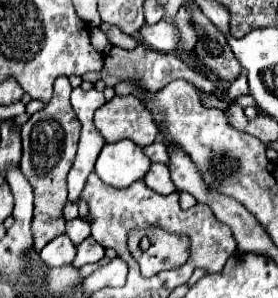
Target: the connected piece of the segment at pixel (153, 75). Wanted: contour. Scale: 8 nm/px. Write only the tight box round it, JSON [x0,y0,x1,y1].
[82,45,216,93]

